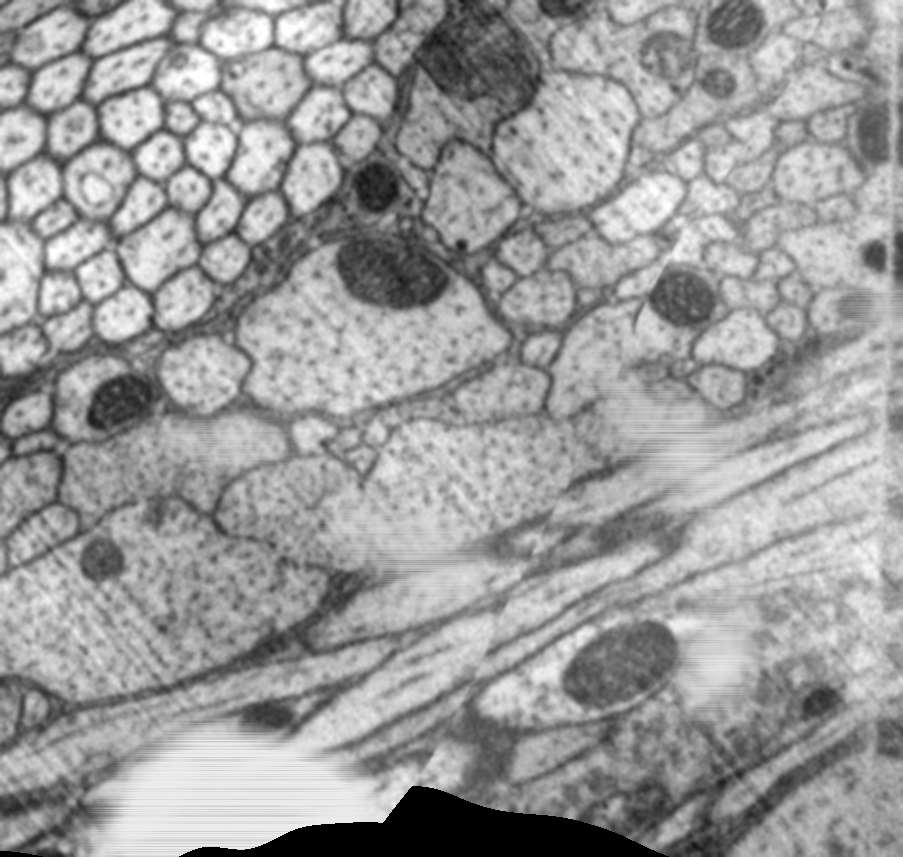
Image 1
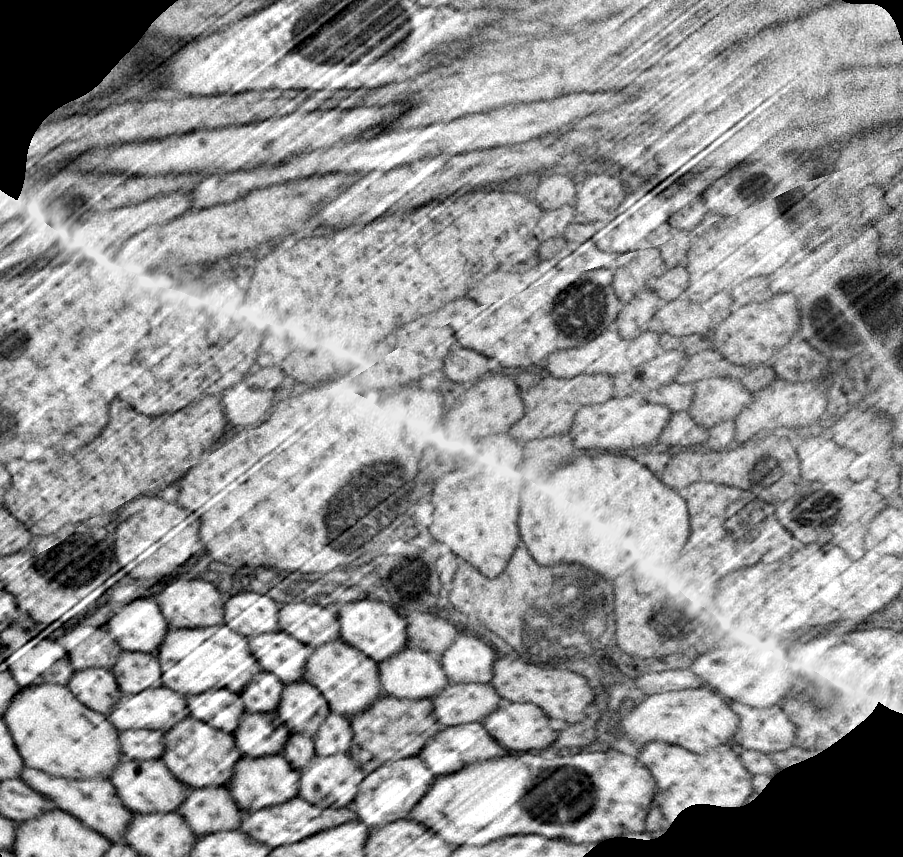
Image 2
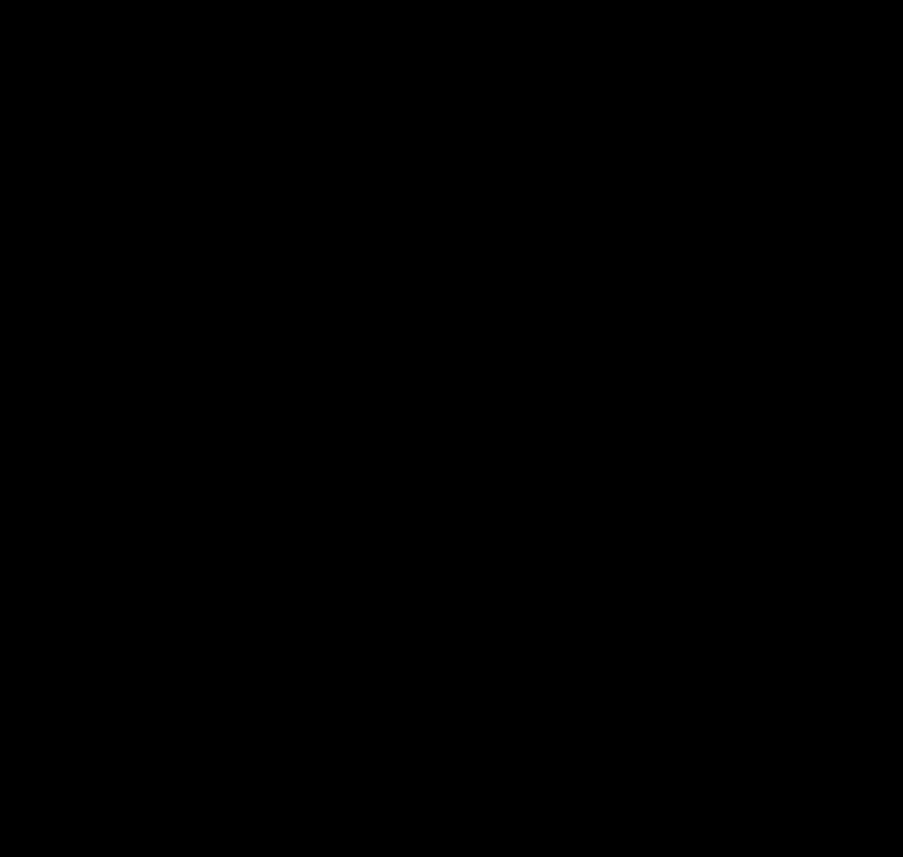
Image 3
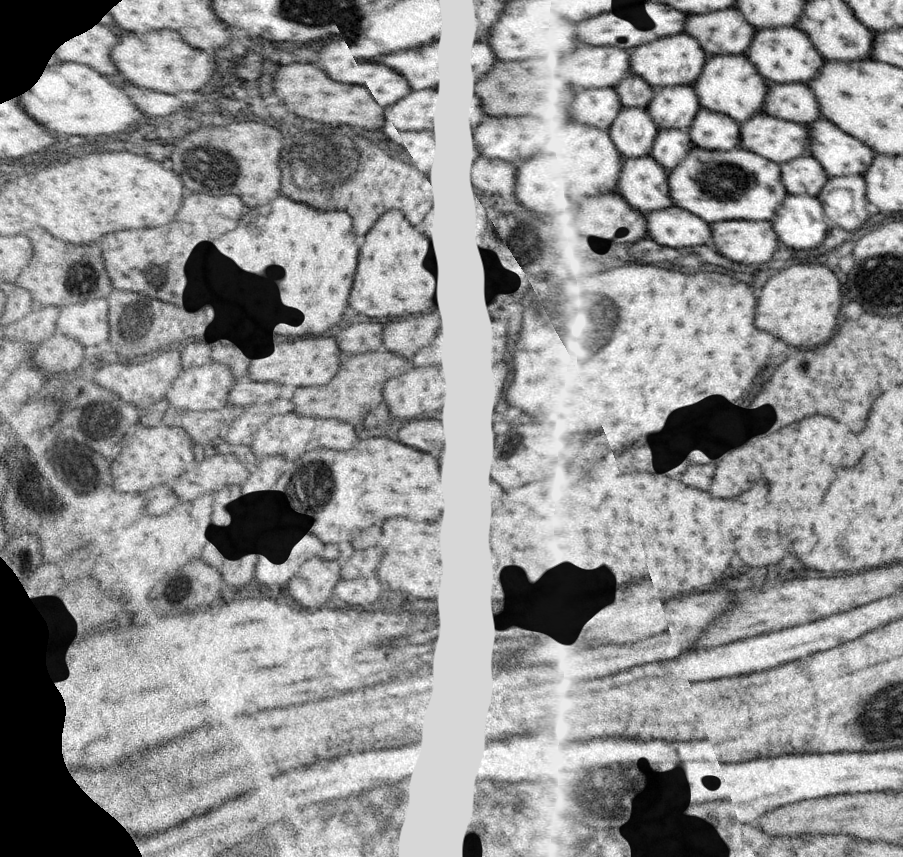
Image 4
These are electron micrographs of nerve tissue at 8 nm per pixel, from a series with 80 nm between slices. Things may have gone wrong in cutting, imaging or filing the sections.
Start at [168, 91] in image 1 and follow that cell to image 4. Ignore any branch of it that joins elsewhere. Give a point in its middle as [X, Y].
[593, 68]

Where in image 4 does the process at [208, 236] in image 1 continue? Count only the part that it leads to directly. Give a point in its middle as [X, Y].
[643, 185]

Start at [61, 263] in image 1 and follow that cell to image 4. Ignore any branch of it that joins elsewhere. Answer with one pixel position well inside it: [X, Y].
[778, 142]

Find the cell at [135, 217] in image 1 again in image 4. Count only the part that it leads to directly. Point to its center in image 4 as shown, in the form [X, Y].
[712, 130]

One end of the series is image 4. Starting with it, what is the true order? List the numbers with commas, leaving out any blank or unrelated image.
4, 2, 1

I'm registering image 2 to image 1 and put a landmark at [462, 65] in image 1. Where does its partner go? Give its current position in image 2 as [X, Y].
[551, 627]

